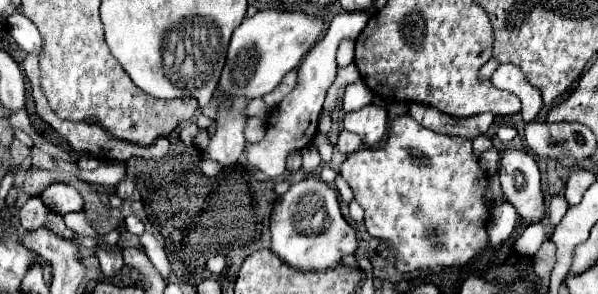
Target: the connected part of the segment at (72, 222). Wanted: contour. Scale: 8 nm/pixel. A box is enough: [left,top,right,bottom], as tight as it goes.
[63,212,98,239]

